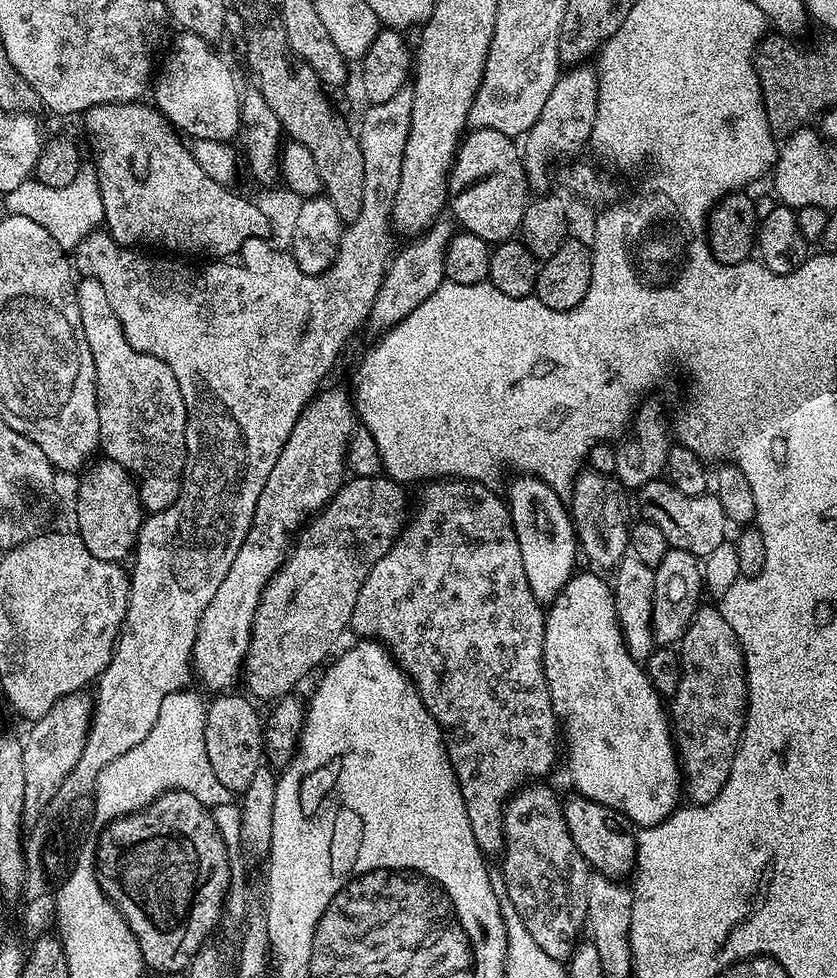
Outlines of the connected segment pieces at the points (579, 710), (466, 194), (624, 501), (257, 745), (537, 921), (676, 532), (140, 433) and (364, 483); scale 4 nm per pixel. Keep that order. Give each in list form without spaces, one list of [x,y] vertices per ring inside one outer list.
[[[577,571],[562,586],[552,602],[547,605],[544,617],[544,677],[548,683],[548,692],[552,696],[552,708],[556,712],[556,719],[562,725],[563,739],[564,736],[568,739],[568,772],[572,775],[573,786],[576,787],[573,789],[579,795],[611,808],[617,814],[623,814],[633,825],[640,828],[649,828],[655,824],[661,824],[671,812],[676,811],[682,800],[682,777],[680,774],[680,761],[676,754],[674,733],[669,713],[666,711],[665,701],[654,690],[647,671],[641,667],[637,660],[630,658],[624,635],[620,629],[620,620],[616,616],[611,583],[605,577],[603,580],[602,577],[595,576],[595,574],[600,575],[595,571],[592,572]]]
[[[472,128],[461,139],[460,146],[456,149],[456,161],[452,163],[452,170],[448,173],[447,207],[450,212],[452,208],[451,215],[455,223],[463,231],[485,240],[489,246],[503,244],[505,240],[513,239],[519,233],[522,214],[529,199],[530,189],[517,141],[493,128]]]
[[[584,470],[577,475],[572,481],[570,489],[570,513],[572,524],[576,531],[579,551],[589,560],[597,569],[608,568],[615,569],[616,563],[622,559],[629,551],[628,546],[628,529],[630,527],[630,519],[628,520],[628,504],[630,508],[630,496],[623,484],[621,484],[612,474],[603,472],[593,472]]]
[[[216,694],[211,697],[206,708],[206,755],[210,757],[210,766],[218,782],[226,786],[233,794],[243,794],[246,786],[250,786],[254,774],[262,767],[264,760],[264,729],[262,727],[261,713],[256,713],[257,705],[247,695],[232,696],[236,694]]]
[[[544,782],[529,783],[521,788],[520,791],[512,793],[508,797],[508,802],[504,806],[504,850],[500,862],[498,871],[504,877],[506,894],[510,898],[510,902],[514,902],[514,910],[518,910],[518,918],[522,918],[526,930],[530,930],[530,938],[534,938],[534,942],[538,942],[538,946],[542,946],[542,950],[546,950],[546,954],[550,954],[550,958],[561,962],[567,961],[572,955],[576,944],[582,939],[582,933],[588,923],[586,918],[586,882],[590,875],[590,869],[588,863],[582,858],[578,846],[574,846],[574,838],[570,838],[570,830],[566,830],[566,818],[564,817],[564,805],[561,797],[556,797],[555,790],[547,788]]]
[[[659,478],[646,482],[634,496],[634,504],[640,507],[639,515],[643,519],[654,522],[662,534],[666,534],[666,542],[669,548],[686,550],[697,558],[705,558],[726,541],[730,523],[723,513],[719,498],[714,494],[691,496],[682,494],[674,485],[669,484],[667,479]]]
[[[81,279],[76,284],[76,301],[78,310],[82,314],[82,330],[86,333],[86,342],[90,342],[90,354],[94,354],[94,370],[96,371],[96,401],[98,402],[98,426],[100,427],[100,448],[107,459],[118,462],[126,471],[132,473],[138,481],[140,489],[140,507],[145,513],[161,512],[171,506],[180,493],[180,483],[184,481],[184,463],[188,457],[186,450],[186,402],[182,402],[182,390],[178,390],[178,378],[174,378],[174,370],[166,366],[158,358],[150,354],[142,354],[126,342],[126,334],[122,330],[122,324],[118,322],[118,314],[114,314],[114,309],[110,307],[110,302],[106,302],[106,290],[102,290],[102,285],[97,280]]]
[[[387,474],[352,476],[345,479],[339,490],[328,499],[328,503],[295,533],[294,543],[284,557],[284,565],[270,578],[254,614],[252,637],[244,659],[242,684],[249,688],[247,691],[257,701],[279,700],[281,696],[293,691],[297,687],[296,683],[307,672],[314,671],[316,667],[319,669],[329,659],[328,651],[335,646],[344,628],[346,632],[351,625],[354,602],[358,602],[358,590],[362,590],[366,574],[370,574],[374,562],[378,562],[378,558],[390,550],[404,529],[410,512],[404,488],[401,481]]]

